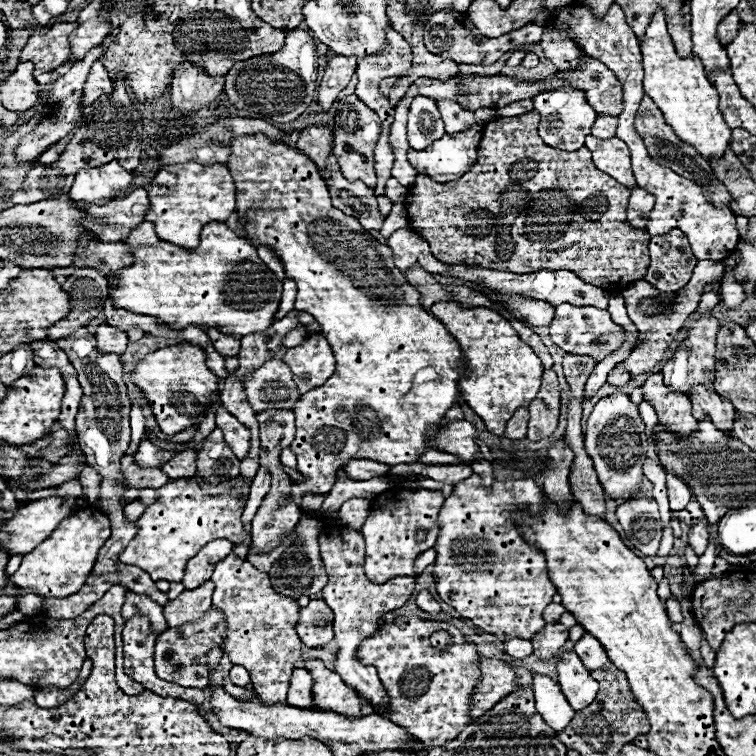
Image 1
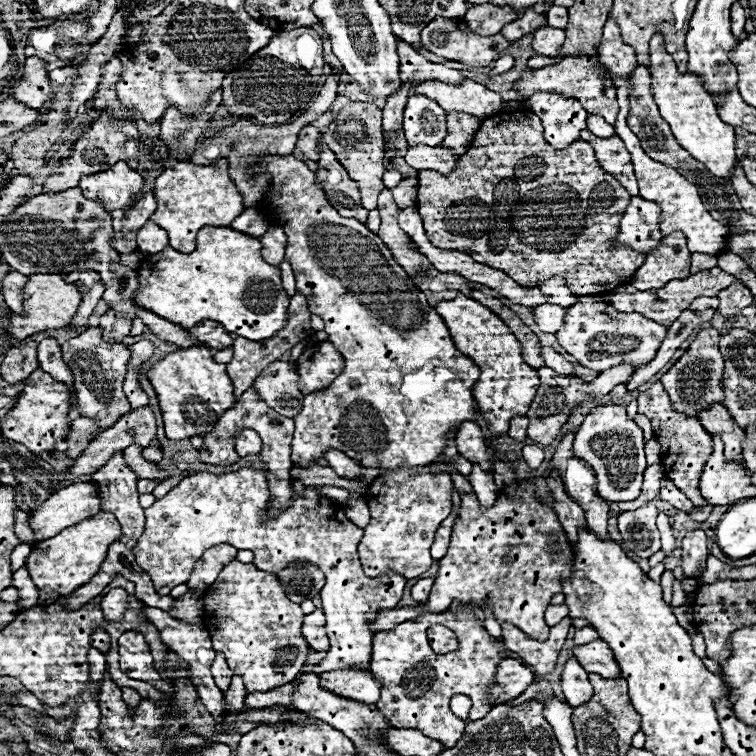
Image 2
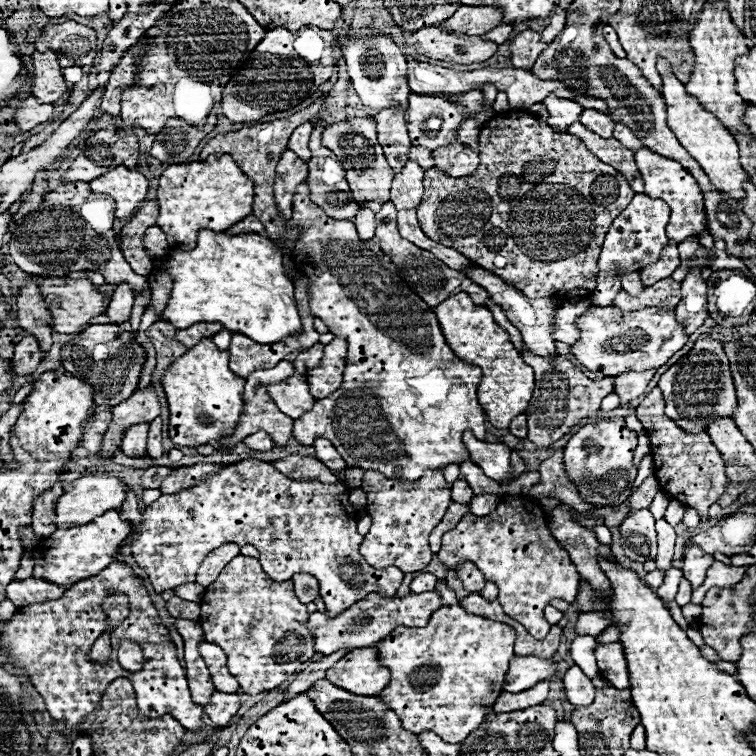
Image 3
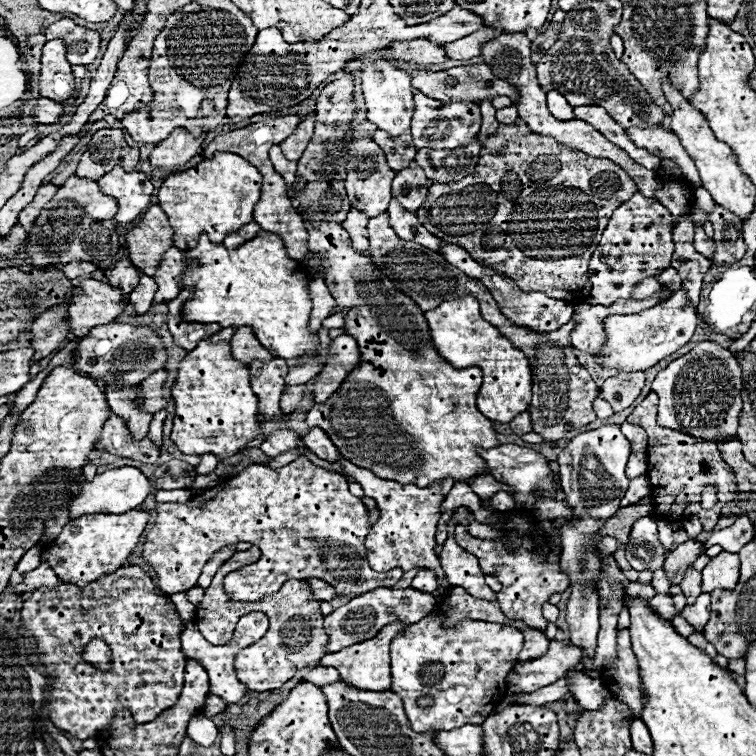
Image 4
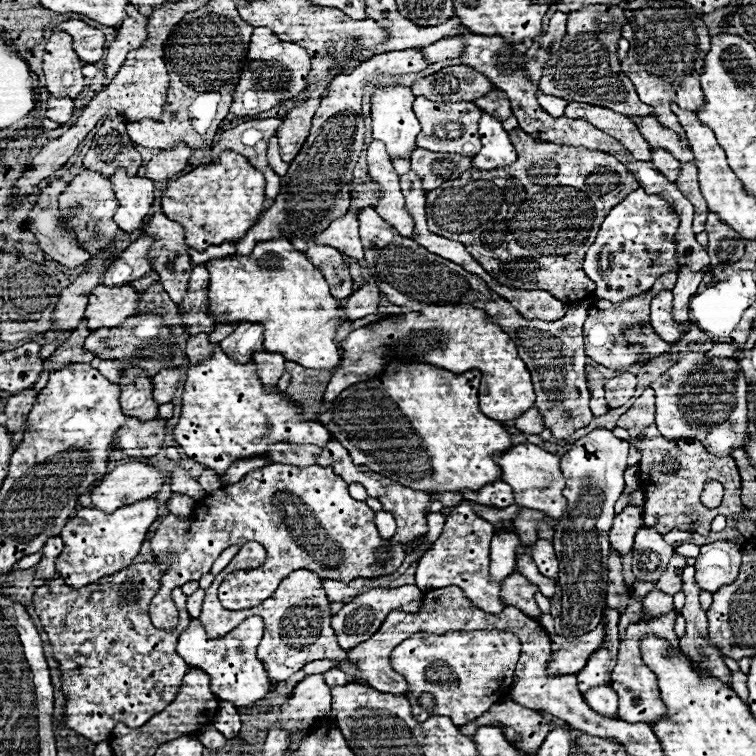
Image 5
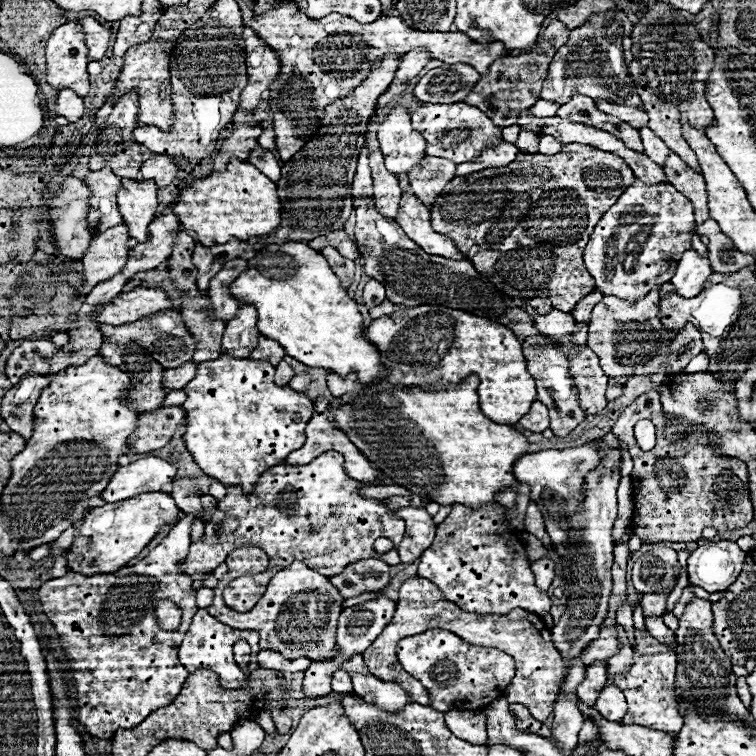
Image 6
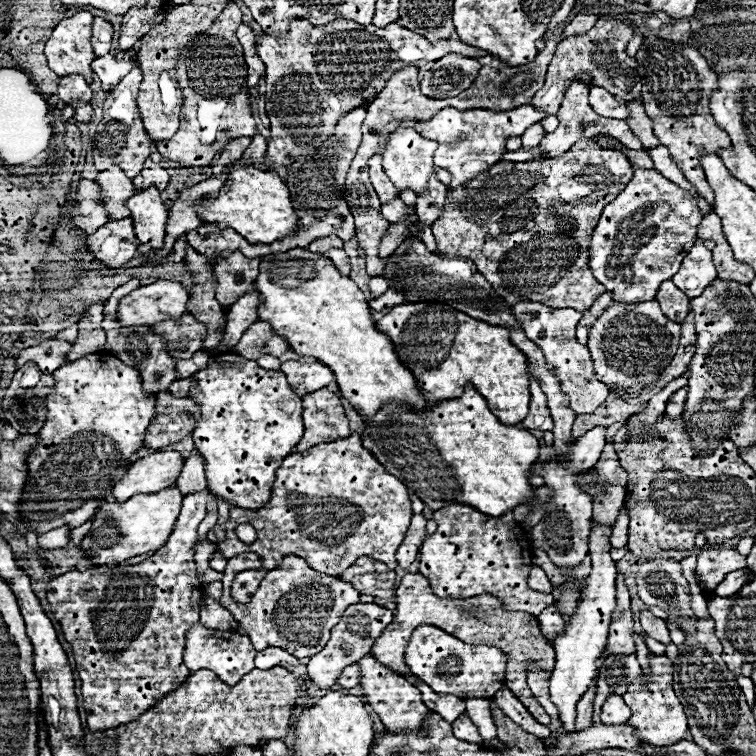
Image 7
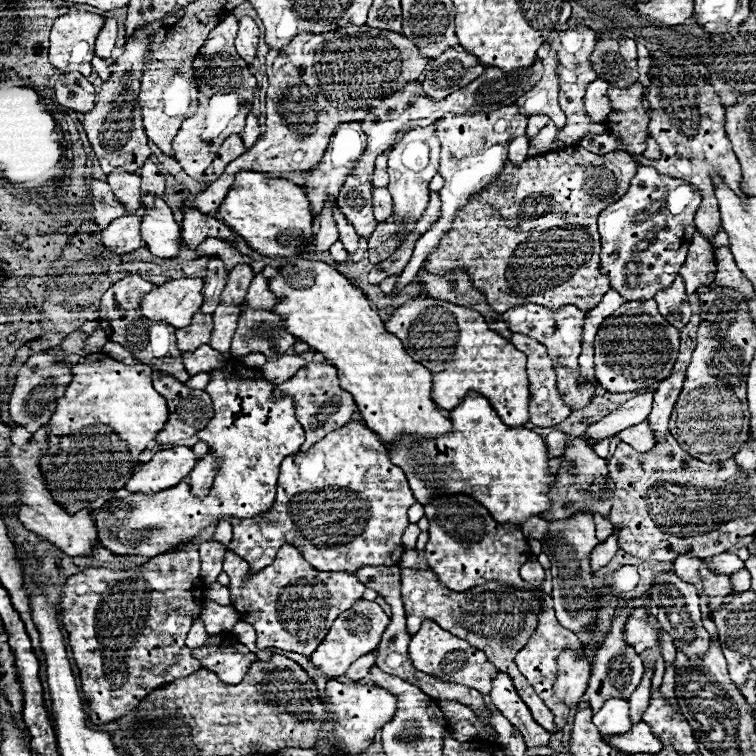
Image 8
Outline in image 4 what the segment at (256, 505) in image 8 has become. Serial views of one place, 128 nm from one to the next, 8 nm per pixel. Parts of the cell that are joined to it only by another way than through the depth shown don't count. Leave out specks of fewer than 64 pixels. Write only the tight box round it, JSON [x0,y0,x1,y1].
[42,340,338,588]

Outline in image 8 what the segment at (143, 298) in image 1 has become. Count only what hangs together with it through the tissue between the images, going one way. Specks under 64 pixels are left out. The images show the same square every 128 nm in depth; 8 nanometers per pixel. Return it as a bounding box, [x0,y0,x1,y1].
[268,258,450,442]

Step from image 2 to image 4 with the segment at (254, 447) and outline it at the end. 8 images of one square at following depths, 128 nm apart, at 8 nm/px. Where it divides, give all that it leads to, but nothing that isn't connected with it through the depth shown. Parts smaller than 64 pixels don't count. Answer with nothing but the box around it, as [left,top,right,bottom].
[260,429,304,456]

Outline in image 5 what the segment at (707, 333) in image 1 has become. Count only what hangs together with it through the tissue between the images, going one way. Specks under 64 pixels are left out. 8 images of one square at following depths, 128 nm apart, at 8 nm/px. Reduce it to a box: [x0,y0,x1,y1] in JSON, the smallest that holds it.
[650,352,748,456]

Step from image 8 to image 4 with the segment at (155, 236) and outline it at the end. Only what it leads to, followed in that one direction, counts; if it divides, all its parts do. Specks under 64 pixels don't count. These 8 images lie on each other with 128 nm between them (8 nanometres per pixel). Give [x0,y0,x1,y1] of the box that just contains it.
[98,168,152,224]

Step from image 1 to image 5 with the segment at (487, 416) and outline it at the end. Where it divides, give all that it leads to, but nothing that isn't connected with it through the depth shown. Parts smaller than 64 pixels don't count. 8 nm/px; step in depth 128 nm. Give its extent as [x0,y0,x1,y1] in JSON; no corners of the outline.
[326,306,534,420]

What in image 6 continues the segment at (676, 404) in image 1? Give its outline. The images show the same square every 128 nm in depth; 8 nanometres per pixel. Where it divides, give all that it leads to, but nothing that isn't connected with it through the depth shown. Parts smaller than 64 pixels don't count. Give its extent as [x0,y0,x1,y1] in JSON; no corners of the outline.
[612,390,752,542]

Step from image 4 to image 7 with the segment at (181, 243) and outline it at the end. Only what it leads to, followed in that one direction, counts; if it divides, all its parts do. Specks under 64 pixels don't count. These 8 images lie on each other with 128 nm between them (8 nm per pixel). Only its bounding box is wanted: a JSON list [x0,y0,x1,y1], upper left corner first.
[194,166,298,244]

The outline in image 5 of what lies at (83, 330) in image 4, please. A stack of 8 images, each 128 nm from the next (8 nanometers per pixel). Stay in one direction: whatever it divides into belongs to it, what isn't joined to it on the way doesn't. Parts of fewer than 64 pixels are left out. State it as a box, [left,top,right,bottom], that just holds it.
[84,284,138,330]

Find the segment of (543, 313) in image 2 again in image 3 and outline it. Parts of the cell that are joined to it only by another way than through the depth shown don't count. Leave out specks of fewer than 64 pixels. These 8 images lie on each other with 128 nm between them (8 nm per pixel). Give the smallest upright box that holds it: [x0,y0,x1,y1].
[552,302,588,344]

